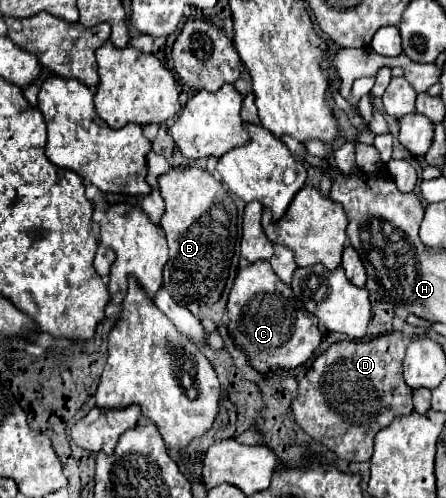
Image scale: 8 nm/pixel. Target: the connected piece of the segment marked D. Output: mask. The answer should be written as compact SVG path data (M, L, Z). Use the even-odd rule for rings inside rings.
M385 332L367 342L343 340L331 344L297 382L299 396L291 400L295 422L339 458L349 462L369 460L373 436L389 426L395 416L413 412L411 388L403 380L405 346L401 332Z

